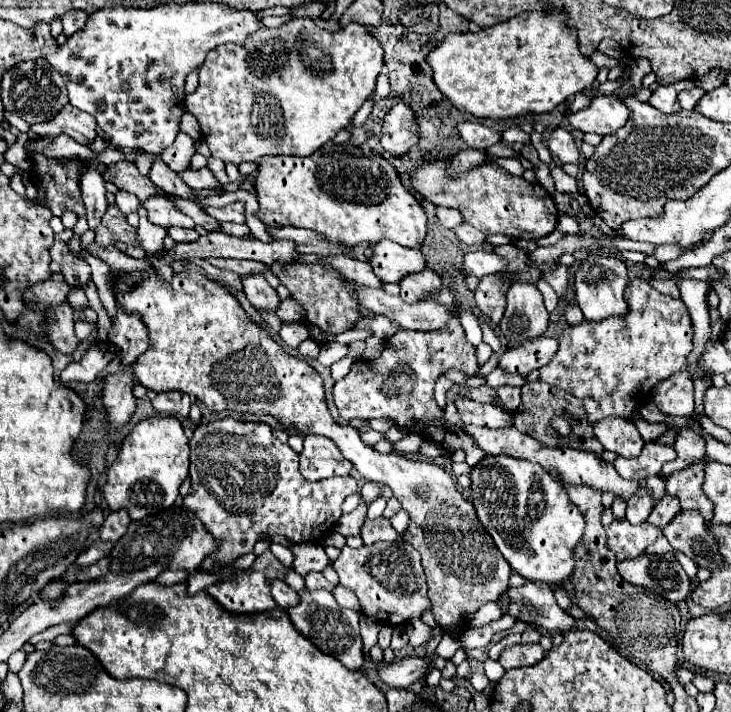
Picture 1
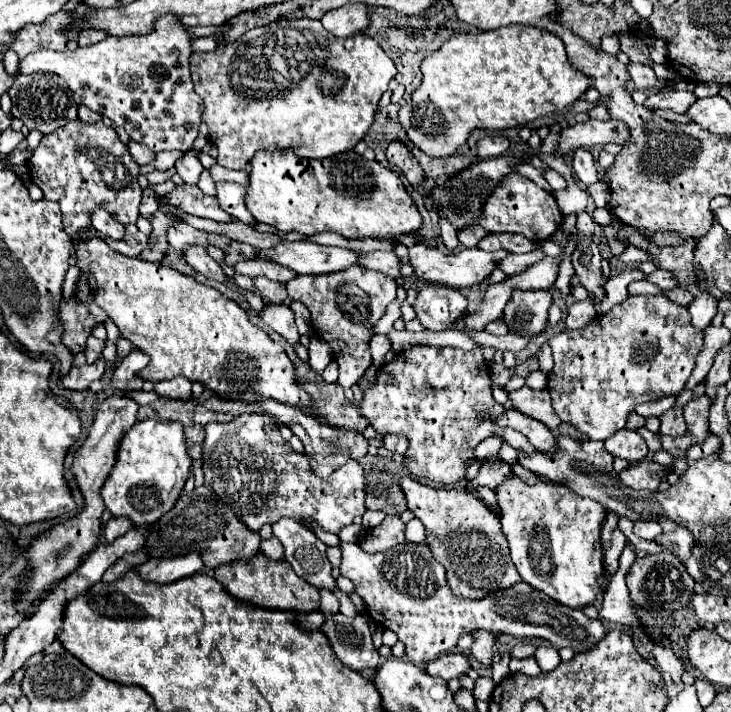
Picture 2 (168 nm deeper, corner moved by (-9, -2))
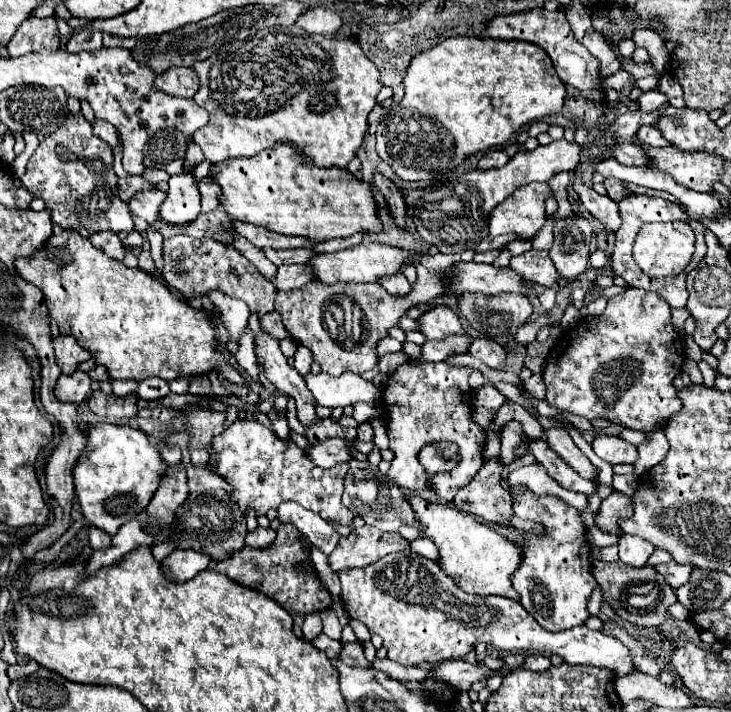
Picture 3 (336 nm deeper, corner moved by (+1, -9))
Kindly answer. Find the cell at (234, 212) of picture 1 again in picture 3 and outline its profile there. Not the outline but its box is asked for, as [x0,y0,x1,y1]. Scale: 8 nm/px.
[128,190,162,226]

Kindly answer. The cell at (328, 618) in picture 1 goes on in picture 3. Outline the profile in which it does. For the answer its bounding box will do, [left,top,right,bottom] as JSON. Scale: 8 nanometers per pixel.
[340,642,370,668]

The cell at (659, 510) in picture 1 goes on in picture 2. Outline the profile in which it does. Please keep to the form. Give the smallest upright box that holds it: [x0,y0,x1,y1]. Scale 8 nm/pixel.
[658,525,694,561]

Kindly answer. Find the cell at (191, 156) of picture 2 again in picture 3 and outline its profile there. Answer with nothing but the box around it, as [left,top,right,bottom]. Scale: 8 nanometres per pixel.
[160,174,200,224]

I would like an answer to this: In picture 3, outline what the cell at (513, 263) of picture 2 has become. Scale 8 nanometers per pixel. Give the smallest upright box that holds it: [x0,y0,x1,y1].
[510,250,560,286]

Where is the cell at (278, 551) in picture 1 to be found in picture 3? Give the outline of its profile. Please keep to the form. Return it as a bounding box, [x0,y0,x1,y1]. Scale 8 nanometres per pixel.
[246,526,274,548]

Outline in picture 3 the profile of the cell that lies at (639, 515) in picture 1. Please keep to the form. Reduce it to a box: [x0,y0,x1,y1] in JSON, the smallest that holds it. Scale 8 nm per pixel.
[618,534,654,568]

